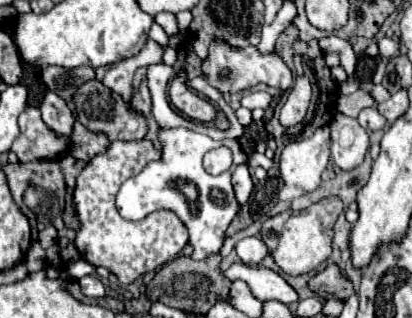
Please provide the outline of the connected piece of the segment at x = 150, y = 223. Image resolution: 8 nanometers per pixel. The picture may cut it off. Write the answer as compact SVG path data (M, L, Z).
M147 139L113 141L111 147L105 153L93 157L77 177L77 187L73 193L75 215L79 221L75 247L91 265L109 269L121 285L129 285L141 275L163 267L167 261L177 257L189 241L187 227L171 211L155 211L141 221L127 221L117 213L115 195L121 183L139 173L149 161L159 157L161 151Z

